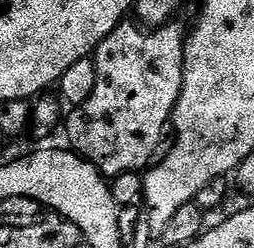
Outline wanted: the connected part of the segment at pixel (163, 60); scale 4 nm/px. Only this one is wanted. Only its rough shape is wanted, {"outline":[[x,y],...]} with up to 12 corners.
{"outline":[[122,22],[68,113],[102,176],[150,167],[185,73],[186,33]]}

